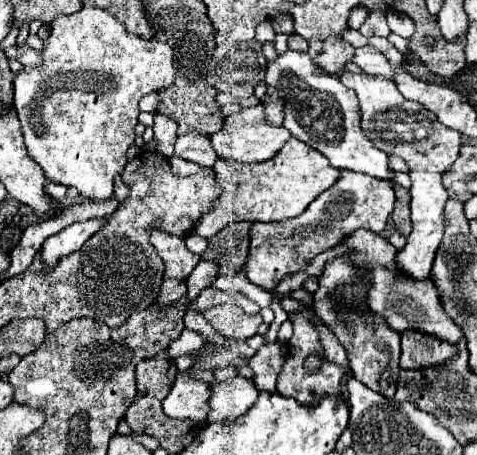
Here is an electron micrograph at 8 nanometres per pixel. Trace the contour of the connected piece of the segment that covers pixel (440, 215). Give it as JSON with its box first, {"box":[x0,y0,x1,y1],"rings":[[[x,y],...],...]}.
{"box":[339,71,461,279],"rings":[[[343,71],[339,81],[353,89],[361,103],[361,129],[365,137],[387,155],[403,157],[411,177],[411,223],[413,231],[407,237],[405,247],[397,253],[397,265],[403,273],[415,279],[425,279],[431,273],[431,265],[437,247],[445,233],[445,203],[449,199],[443,187],[443,173],[455,163],[461,149],[461,135],[455,129],[445,127],[435,113],[425,109],[421,103],[407,101],[397,85],[385,77],[363,75]]]}

